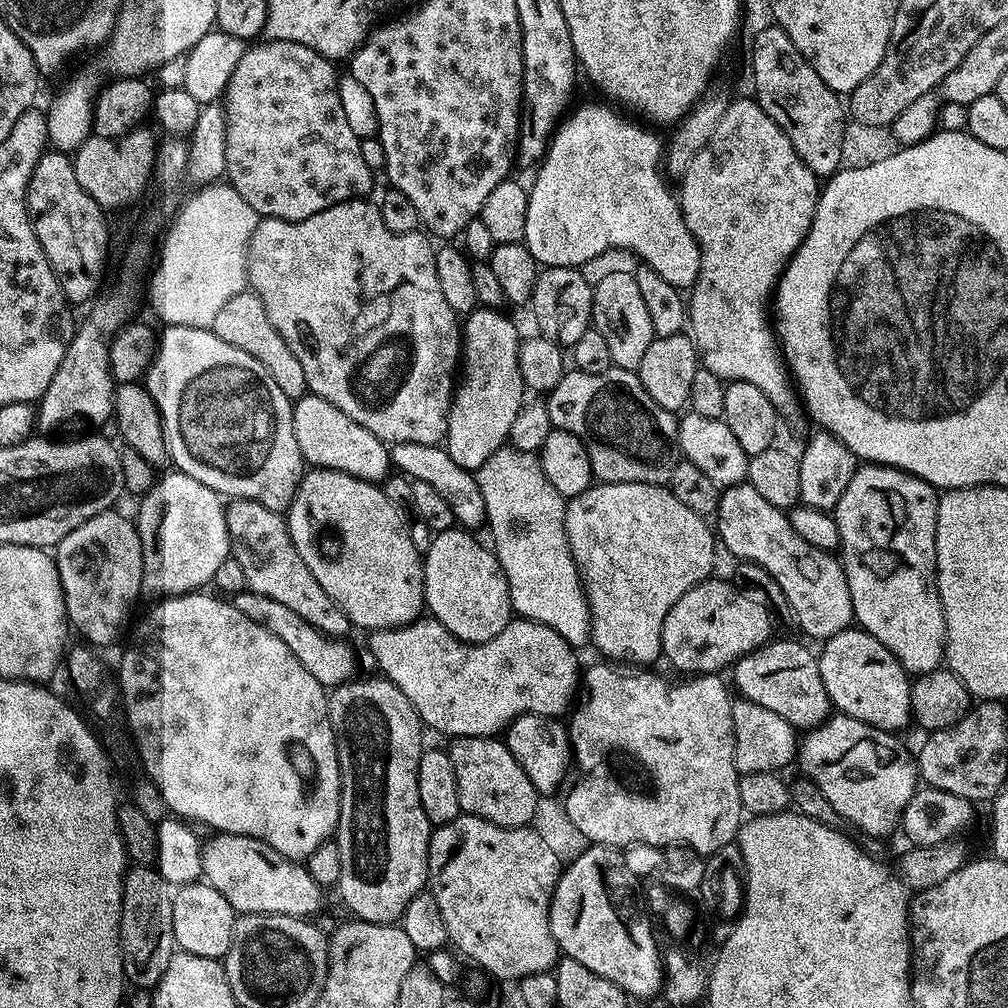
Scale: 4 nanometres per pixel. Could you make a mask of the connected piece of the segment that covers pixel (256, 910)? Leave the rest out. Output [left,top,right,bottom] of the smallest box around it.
[202,832,324,918]

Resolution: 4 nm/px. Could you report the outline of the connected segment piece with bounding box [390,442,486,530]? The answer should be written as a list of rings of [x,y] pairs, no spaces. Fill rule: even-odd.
[[[398,442],[391,445],[390,464],[397,473],[403,474],[409,480],[426,482],[446,502],[450,502],[450,510],[454,510],[456,524],[465,530],[476,530],[486,520],[486,502],[482,502],[482,490],[478,490],[475,475],[469,469],[458,466],[454,458],[450,458],[447,447],[440,444],[423,444],[422,442]]]

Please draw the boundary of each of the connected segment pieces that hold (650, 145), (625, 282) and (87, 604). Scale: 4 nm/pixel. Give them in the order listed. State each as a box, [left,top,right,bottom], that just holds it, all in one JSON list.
[[523,104,700,290],[592,272,654,369],[54,510,144,647]]

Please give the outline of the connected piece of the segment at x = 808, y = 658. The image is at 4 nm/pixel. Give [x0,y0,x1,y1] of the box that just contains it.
[731,639,833,730]

